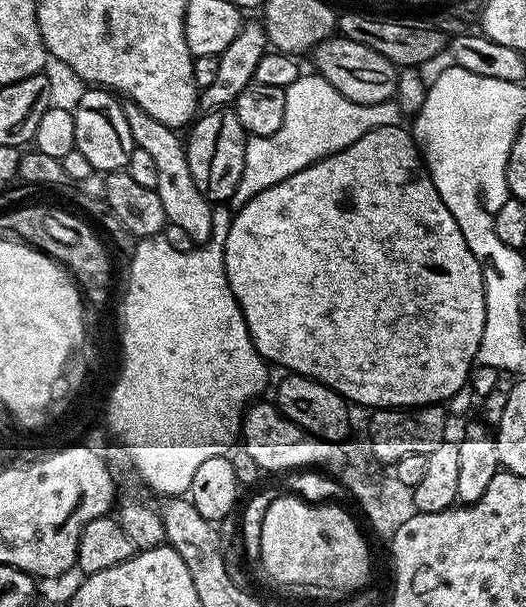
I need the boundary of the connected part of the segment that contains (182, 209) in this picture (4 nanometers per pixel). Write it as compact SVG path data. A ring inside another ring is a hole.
M127 102L125 104L126 116L128 117L128 129L132 129L134 146L145 149L156 164L157 180L154 190L158 192L161 203L164 205L167 223L180 225L188 237L196 245L206 243L212 233L212 221L214 220L214 207L209 199L200 193L195 179L192 178L192 169L188 169L188 157L186 156L186 144L183 136L175 128L168 125L160 125L156 117L148 117L135 105Z

